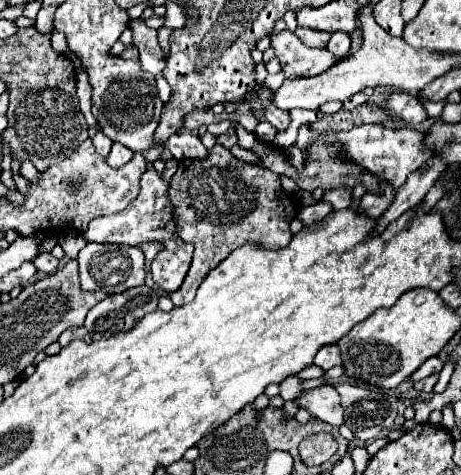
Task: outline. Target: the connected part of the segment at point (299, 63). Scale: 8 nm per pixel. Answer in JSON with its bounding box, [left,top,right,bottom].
[272,31,340,79]

